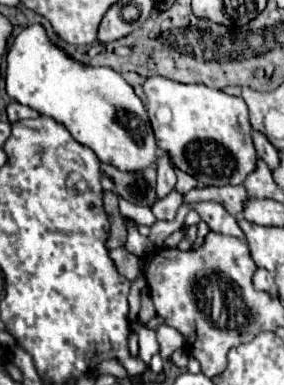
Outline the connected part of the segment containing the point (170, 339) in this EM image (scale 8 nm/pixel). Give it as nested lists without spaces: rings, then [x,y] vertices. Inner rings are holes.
[[[159,324],[155,328],[155,334],[157,334],[157,342],[159,342],[159,354],[165,358],[165,362],[171,358],[173,352],[177,352],[183,344],[181,344],[181,334],[173,328],[169,328],[167,324]]]

